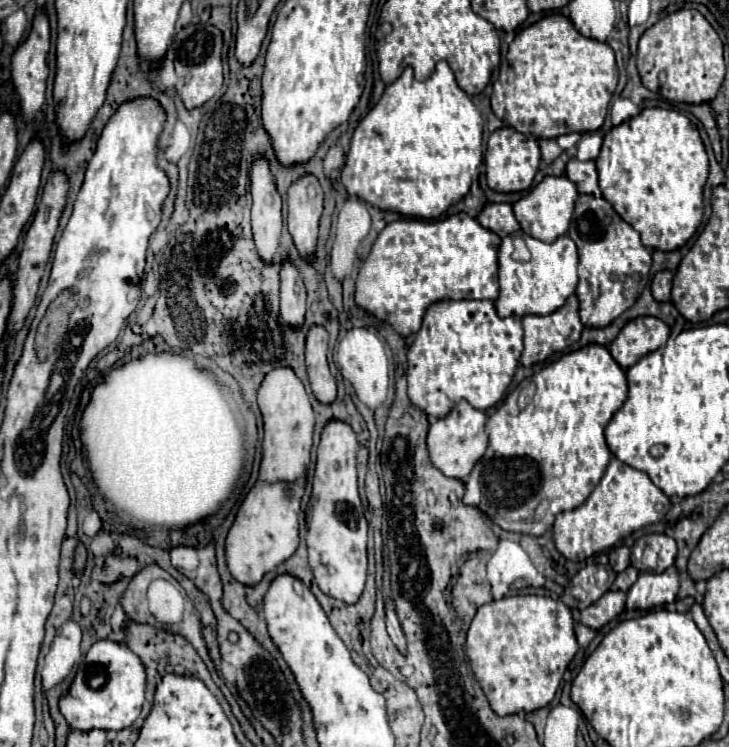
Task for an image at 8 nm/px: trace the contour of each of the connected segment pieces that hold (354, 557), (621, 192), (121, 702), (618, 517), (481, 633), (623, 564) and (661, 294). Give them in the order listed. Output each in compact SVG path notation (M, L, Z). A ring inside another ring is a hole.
M330 421L322 431L322 441L316 455L316 473L312 489L312 509L308 521L308 559L318 587L336 599L356 603L366 583L366 539L368 523L364 519L362 503L356 483L356 451L358 441L352 427L344 421Z
M652 107L612 127L596 167L604 197L640 233L644 247L672 251L698 231L704 215L702 187L708 179L708 155L696 125L686 115Z
M96 641L90 647L84 663L78 667L68 695L60 699L60 711L74 729L120 731L130 727L140 715L144 705L144 685L144 665L136 653L114 641Z
M612 457L604 477L592 491L592 495L580 507L572 511L562 511L556 515L552 537L556 549L570 561L584 561L586 557L610 549L622 537L658 523L670 511L670 499L650 481L650 477L616 457Z
M514 595L482 605L470 623L466 639L466 655L470 659L474 677L480 683L484 695L488 697L490 707L502 717L546 707L554 699L560 687L562 673L576 655L576 651L578 643L572 627L570 609L562 601L554 601L546 595Z
M620 545L620 547L614 547L610 551L610 565L616 573L624 571L628 565L630 565L630 549L626 545Z
M658 271L652 279L652 295L656 301L670 301L672 291L672 271Z

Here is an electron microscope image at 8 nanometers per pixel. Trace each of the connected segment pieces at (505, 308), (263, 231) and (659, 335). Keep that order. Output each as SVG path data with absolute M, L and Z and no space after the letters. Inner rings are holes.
M518 231L516 235L520 235L532 257L526 263L518 263L514 261L510 255L514 251L512 245L512 237L504 237L502 245L500 245L500 253L498 253L498 263L500 263L500 297L496 299L496 311L500 317L510 317L510 315L550 315L556 309L560 309L566 299L576 291L578 285L578 275L576 275L576 267L578 267L578 251L576 251L576 243L568 237L562 235L558 237L554 243L544 243L538 241L522 231Z
M264 157L254 159L252 163L250 195L252 195L252 233L256 249L264 261L272 261L280 245L282 203L274 183L274 175Z
M636 317L622 327L610 345L610 353L622 369L628 369L646 353L662 347L668 335L670 329L664 321L656 317Z

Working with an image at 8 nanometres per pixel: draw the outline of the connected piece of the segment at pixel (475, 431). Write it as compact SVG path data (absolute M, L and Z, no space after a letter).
M468 401L456 403L456 407L446 417L434 419L428 431L428 451L434 467L440 469L446 477L464 481L470 475L476 461L486 453L488 437L484 433L484 425L486 425L486 415L474 409Z

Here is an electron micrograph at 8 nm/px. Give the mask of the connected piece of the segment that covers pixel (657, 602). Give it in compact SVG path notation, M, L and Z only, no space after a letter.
M670 567L664 573L644 571L640 573L632 589L626 593L628 595L626 607L646 611L646 609L670 605L676 601L678 589L680 589L680 581L676 567Z

